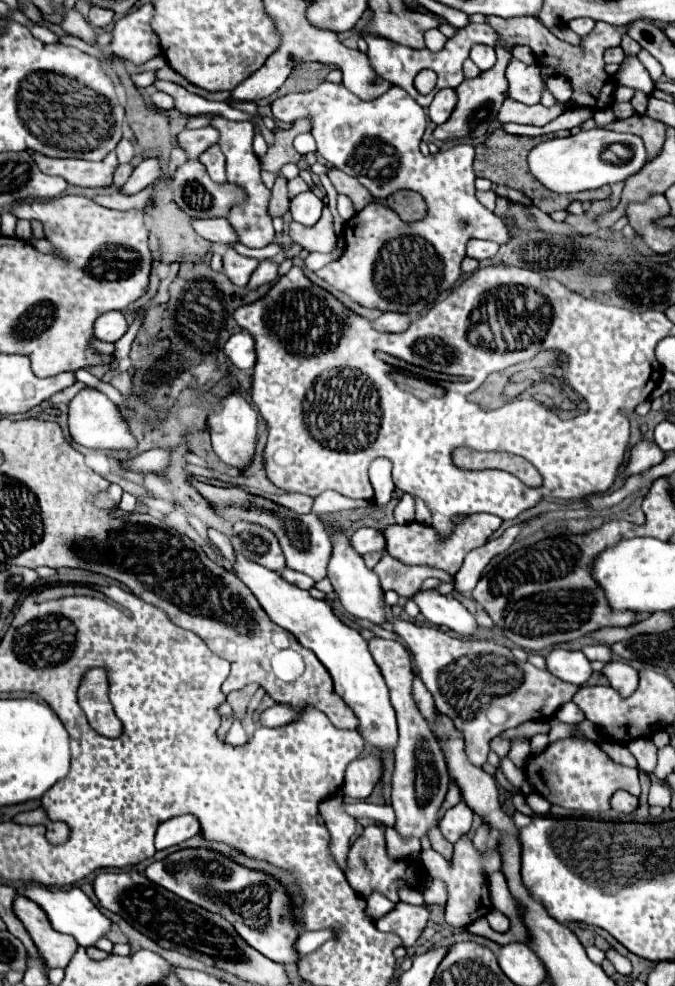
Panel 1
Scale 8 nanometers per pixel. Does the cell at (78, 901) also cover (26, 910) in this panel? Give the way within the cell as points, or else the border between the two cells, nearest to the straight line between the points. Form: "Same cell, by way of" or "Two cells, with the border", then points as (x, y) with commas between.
Two cells, with the border (17, 895), (28, 898), (28, 900), (38, 904), (44, 910), (44, 914), (48, 917), (52, 928), (56, 932), (73, 936), (79, 947)

